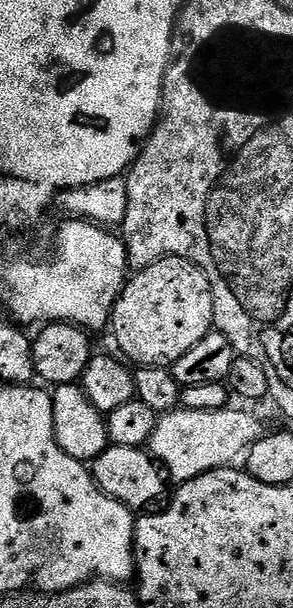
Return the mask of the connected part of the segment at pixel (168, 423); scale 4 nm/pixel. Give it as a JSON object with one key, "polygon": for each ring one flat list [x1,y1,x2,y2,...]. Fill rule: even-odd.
{"polygon":[[178,406,173,412,164,413,158,419,157,426,149,439,147,448,153,459,167,473,168,479,172,483,174,480,174,485,180,486,191,482,216,468,228,468,236,465,246,455,249,447,256,440,261,439,263,429,261,429,260,418,252,416,249,412,244,412,241,408,233,407,226,406,219,410,191,410,184,406]]}

